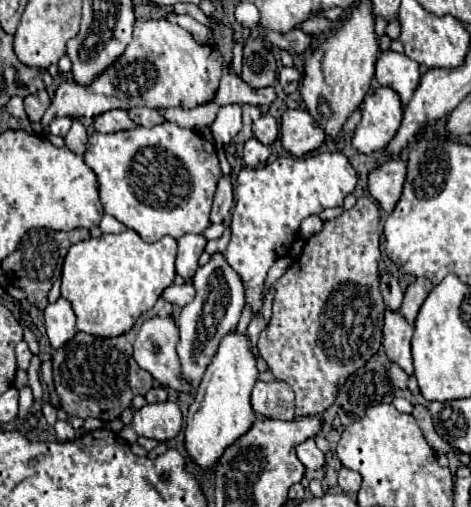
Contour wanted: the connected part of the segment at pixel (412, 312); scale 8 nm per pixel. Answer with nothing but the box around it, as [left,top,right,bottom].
[400,278,432,324]

